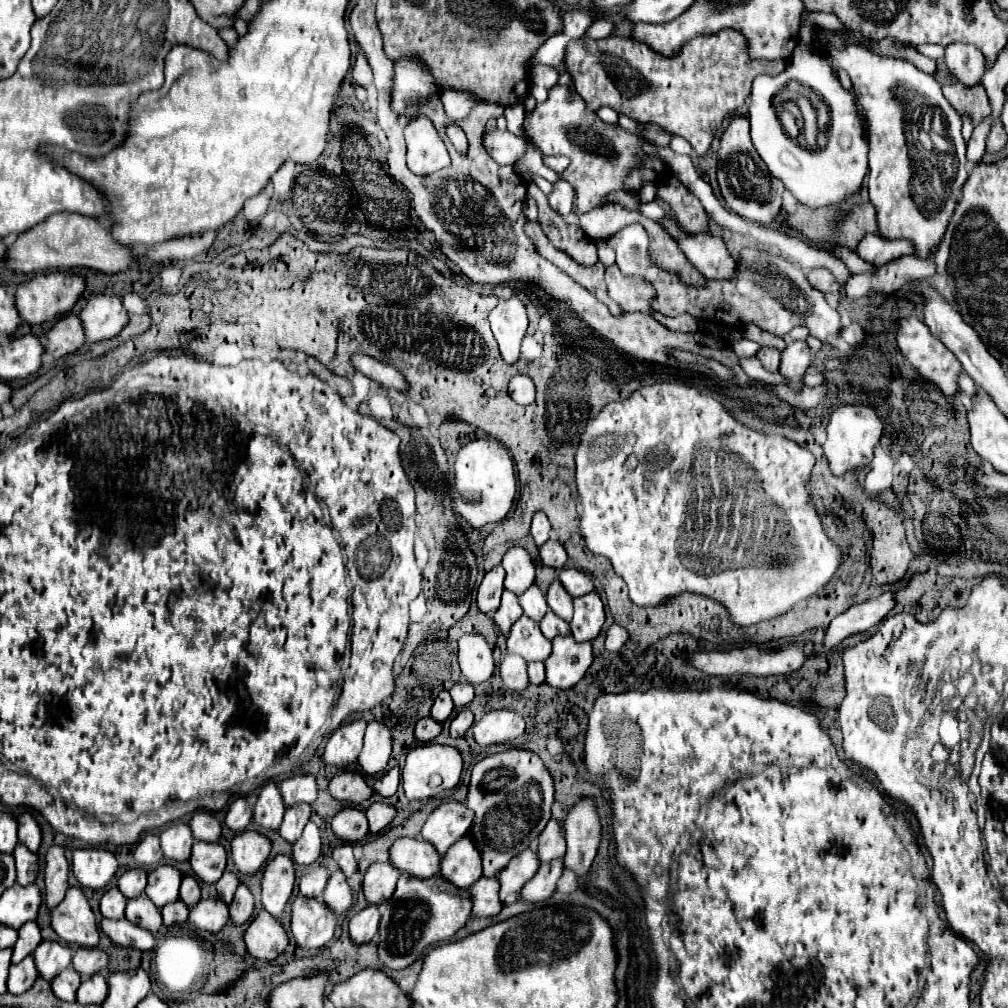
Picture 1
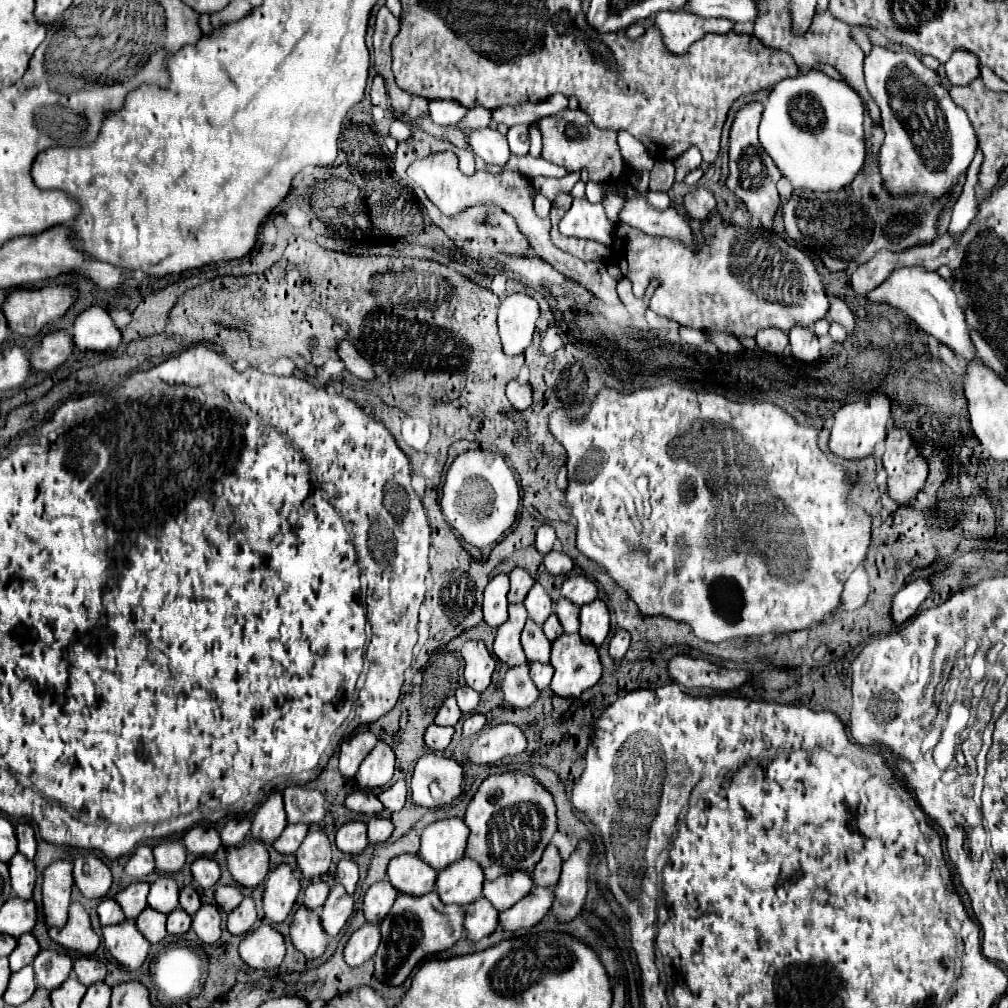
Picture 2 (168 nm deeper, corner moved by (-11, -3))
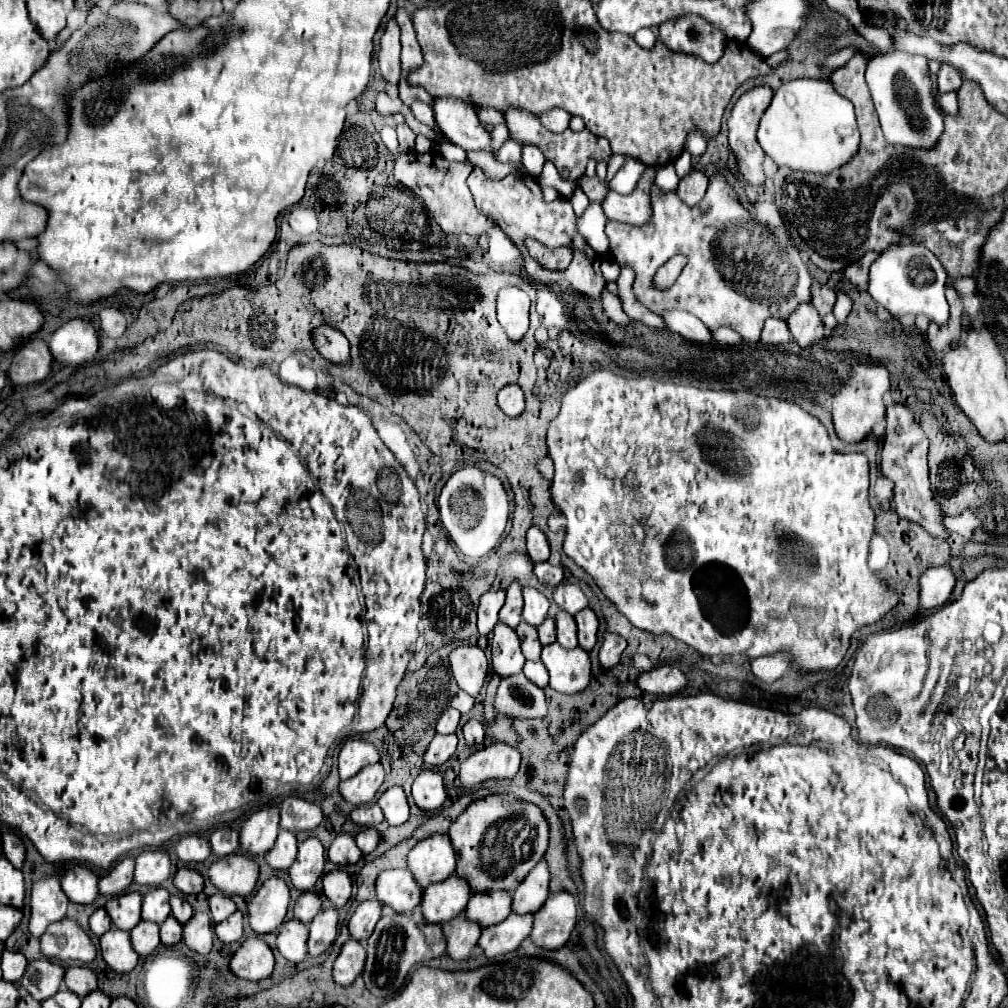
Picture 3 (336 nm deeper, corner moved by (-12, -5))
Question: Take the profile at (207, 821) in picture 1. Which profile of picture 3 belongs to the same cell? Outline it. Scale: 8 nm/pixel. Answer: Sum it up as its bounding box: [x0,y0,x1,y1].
[175,834,211,864]

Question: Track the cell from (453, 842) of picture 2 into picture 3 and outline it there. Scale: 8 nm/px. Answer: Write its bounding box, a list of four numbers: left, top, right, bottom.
[407,836,457,888]

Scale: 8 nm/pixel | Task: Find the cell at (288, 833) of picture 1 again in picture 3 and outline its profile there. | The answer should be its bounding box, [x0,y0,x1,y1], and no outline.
[265,830,297,870]

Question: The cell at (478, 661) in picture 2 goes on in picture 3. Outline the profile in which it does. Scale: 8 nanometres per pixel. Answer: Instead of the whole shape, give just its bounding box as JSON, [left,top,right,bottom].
[449,646,487,696]

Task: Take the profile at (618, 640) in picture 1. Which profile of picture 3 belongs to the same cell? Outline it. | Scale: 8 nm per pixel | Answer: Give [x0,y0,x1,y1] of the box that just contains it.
[599,632,627,668]

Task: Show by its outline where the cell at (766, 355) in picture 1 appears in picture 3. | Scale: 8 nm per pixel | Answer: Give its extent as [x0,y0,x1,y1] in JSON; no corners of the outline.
[761,318,789,344]

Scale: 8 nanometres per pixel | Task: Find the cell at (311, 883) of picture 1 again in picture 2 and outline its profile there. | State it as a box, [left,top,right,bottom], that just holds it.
[304,878,330,910]

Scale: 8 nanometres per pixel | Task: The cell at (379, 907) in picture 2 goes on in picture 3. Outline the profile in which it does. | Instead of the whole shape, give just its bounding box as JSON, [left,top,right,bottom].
[347,900,381,942]

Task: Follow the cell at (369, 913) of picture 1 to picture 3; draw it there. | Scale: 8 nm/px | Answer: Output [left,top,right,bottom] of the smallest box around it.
[333,940,365,986]

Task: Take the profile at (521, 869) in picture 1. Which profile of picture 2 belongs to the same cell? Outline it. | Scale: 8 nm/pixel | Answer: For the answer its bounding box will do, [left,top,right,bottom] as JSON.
[484,870,534,910]

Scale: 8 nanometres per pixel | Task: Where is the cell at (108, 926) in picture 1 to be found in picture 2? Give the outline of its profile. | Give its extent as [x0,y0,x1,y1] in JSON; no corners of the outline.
[102,920,150,970]

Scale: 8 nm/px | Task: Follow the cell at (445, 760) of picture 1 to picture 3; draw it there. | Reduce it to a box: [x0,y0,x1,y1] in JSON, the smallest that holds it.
[413,770,447,810]

